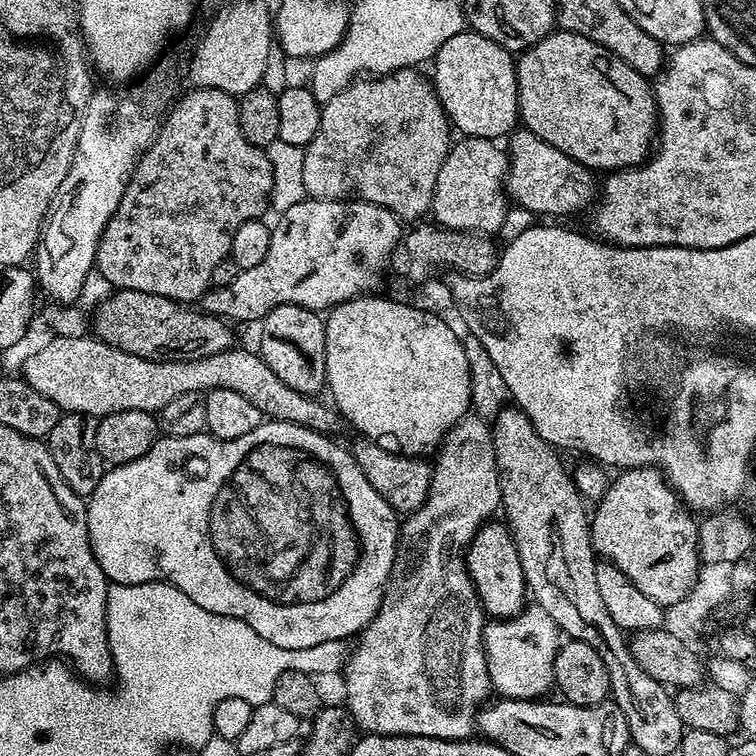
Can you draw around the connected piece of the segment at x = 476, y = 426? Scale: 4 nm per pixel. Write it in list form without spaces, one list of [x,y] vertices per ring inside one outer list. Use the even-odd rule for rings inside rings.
[[[469,414],[457,422],[448,431],[448,437],[438,449],[432,472],[432,485],[428,491],[426,502],[416,512],[411,513],[400,526],[400,547],[396,553],[396,565],[392,568],[392,579],[388,581],[388,590],[384,593],[384,600],[380,603],[378,614],[364,627],[355,641],[356,649],[349,651],[346,663],[342,669],[344,676],[344,696],[348,699],[346,709],[351,714],[357,729],[368,734],[378,736],[421,736],[422,738],[442,738],[443,740],[467,740],[477,731],[478,717],[482,712],[482,705],[489,699],[488,692],[493,686],[487,670],[487,654],[484,652],[483,632],[486,625],[484,605],[480,603],[480,596],[472,581],[472,573],[468,571],[466,553],[472,546],[472,540],[485,524],[493,519],[495,512],[501,511],[500,474],[498,462],[495,458],[492,430],[487,419],[476,414]]]

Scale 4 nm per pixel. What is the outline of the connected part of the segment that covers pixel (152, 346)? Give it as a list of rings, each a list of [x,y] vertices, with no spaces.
[[[121,288],[113,291],[106,302],[91,313],[90,328],[97,340],[147,360],[197,360],[232,348],[233,325],[221,317],[211,316],[203,310],[195,312],[194,309],[158,294]]]

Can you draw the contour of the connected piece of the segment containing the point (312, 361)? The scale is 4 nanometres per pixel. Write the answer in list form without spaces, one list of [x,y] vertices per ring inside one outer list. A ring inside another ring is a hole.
[[[278,306],[266,314],[260,328],[260,348],[258,354],[294,390],[306,396],[315,397],[323,393],[326,388],[324,371],[326,370],[326,358],[324,347],[326,346],[326,330],[324,329],[325,317],[319,312],[310,310],[306,306]]]

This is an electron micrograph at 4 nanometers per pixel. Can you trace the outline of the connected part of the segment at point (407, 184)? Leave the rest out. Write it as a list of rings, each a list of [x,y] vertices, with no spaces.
[[[415,67],[397,68],[396,71],[386,76],[375,78],[357,78],[342,90],[341,93],[330,101],[325,102],[320,110],[320,125],[318,134],[309,142],[304,149],[304,161],[302,162],[302,180],[306,182],[308,196],[313,200],[361,200],[367,204],[377,204],[386,210],[393,212],[401,222],[419,221],[429,215],[432,199],[434,198],[434,186],[438,182],[438,174],[442,170],[442,162],[446,158],[449,148],[454,143],[454,132],[450,127],[448,116],[444,112],[442,102],[436,96],[436,89],[432,87],[427,75],[419,76]]]

